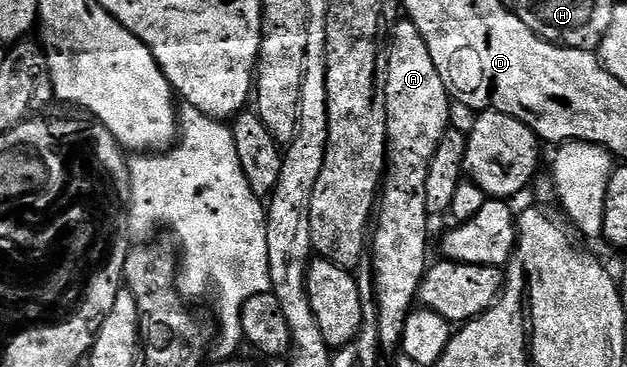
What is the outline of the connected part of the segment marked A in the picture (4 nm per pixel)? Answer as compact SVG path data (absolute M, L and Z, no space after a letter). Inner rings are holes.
M409 19L396 21L389 38L385 79L387 168L369 245L370 254L375 255L373 304L377 310L379 343L384 350L400 348L406 319L416 308L421 279L429 268L425 181L429 179L429 163L452 124L451 105L452 98L445 83L441 83L441 75L437 75L433 55L429 55L421 31Z

